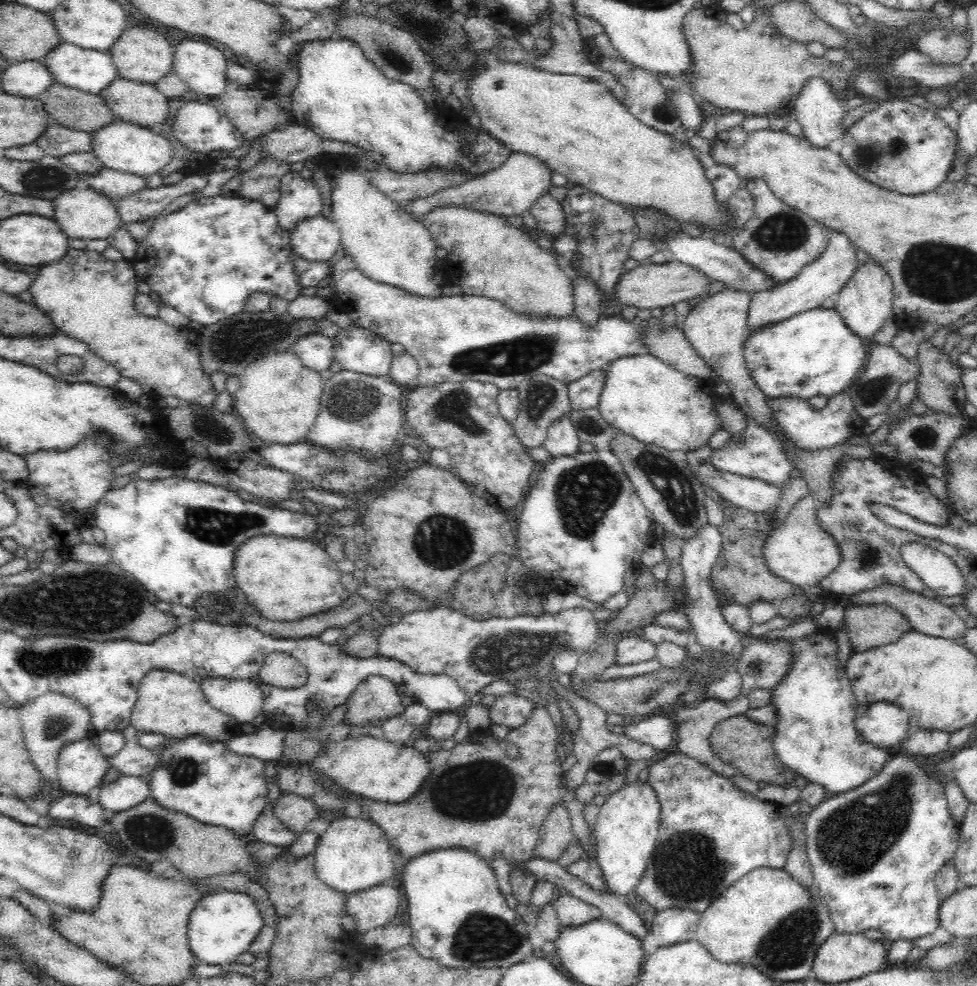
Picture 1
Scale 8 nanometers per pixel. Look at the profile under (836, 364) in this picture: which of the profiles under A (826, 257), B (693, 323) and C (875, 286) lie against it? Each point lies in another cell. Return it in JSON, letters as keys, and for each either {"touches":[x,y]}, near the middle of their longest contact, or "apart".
{"A":{"touches":[784,319]},"B":{"touches":[749,371]},"C":{"touches":[847,326]}}

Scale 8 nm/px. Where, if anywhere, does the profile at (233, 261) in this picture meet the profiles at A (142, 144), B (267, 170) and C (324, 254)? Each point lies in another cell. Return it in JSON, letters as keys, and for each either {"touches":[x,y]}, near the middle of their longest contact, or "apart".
{"A":"apart","B":{"touches":[255,200]},"C":{"touches":[290,242]}}

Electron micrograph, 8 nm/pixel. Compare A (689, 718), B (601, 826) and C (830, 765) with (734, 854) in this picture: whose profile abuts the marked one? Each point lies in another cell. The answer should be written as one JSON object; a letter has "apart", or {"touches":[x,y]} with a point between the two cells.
{"A":{"touches":[702,763]},"B":{"touches":[656,835]},"C":"apart"}

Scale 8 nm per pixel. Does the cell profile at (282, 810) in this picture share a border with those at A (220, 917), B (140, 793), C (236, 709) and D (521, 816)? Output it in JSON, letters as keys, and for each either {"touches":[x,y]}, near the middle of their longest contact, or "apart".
{"A":"apart","B":"apart","C":"apart","D":{"touches":[304,798]}}

